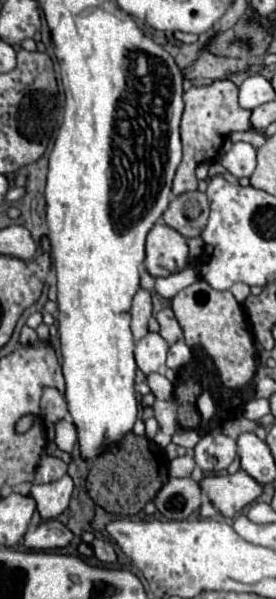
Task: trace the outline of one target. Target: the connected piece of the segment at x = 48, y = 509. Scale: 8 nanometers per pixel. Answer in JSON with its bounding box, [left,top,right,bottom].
[32,474,72,520]

